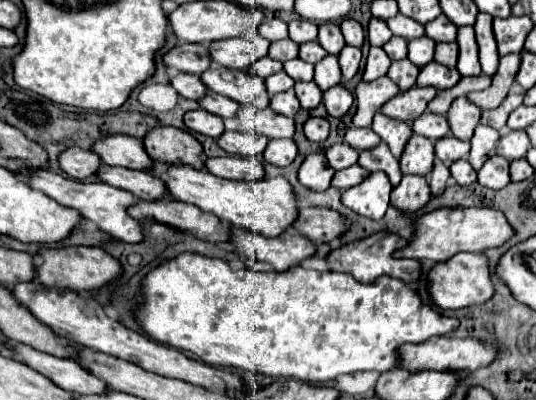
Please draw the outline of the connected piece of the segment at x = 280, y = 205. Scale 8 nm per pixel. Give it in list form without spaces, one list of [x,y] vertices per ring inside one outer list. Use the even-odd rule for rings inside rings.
[[[154,162],[150,168],[152,176],[158,176],[172,198],[198,206],[204,212],[216,214],[222,222],[252,230],[262,236],[278,236],[296,220],[296,196],[286,178],[264,178],[258,182],[234,182],[226,178],[216,178],[208,170],[196,170],[184,164]],[[164,168],[164,172],[162,172]]]

